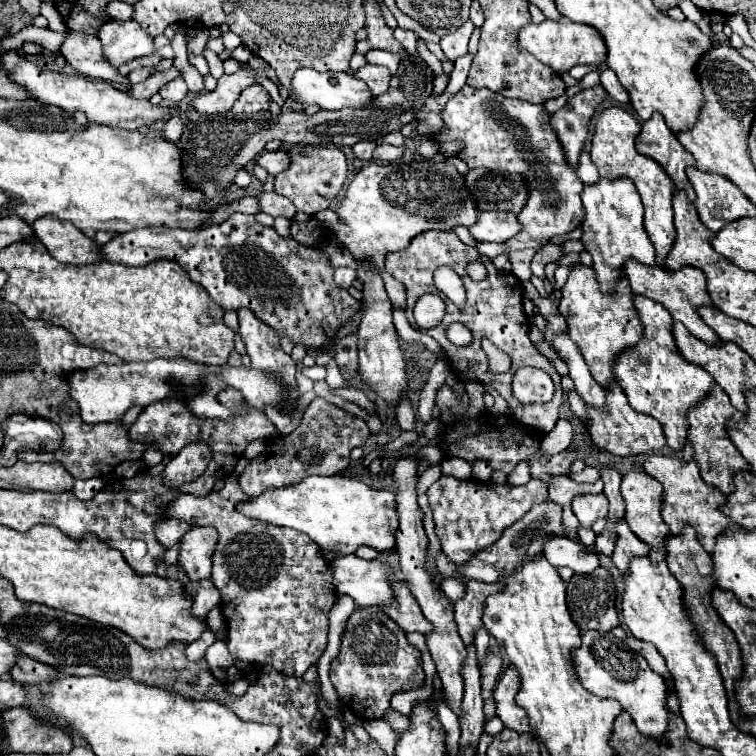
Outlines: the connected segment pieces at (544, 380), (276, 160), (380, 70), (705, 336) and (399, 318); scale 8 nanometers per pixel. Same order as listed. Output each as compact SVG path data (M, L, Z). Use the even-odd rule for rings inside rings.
M521 367L513 377L512 390L521 403L539 403L550 401L555 387L551 377L543 370Z
M265 151L261 153L259 161L257 161L263 169L267 169L271 175L277 175L281 171L285 171L285 167L289 167L291 159L289 159L289 153L287 151Z
M365 65L359 71L355 71L355 77L363 79L367 83L367 87L371 89L371 93L377 97L387 91L389 81L391 81L391 71L381 65Z
M629 259L629 263L625 263L625 275L627 275L629 285L635 295L643 295L643 297L649 297L649 299L661 303L673 315L675 321L681 321L693 333L693 337L705 341L707 345L721 345L721 339L717 337L717 333L713 333L711 327L697 313L699 307L715 307L707 293L705 273L701 269L683 267L679 271L665 271L661 267L649 267L649 265L641 265L641 263Z
M393 309L393 321L395 321L395 329L397 329L399 337L403 339L403 343L415 345L419 341L419 333L409 325L409 321L401 309Z

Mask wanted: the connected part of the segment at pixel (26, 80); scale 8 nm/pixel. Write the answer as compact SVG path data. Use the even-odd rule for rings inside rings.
M1 55L1 63L9 71L9 77L15 83L25 85L25 89L41 103L57 105L67 113L83 111L89 121L99 123L99 125L117 127L117 129L125 129L125 131L139 131L141 127L149 127L151 123L155 123L159 119L165 121L165 119L173 117L173 111L169 107L151 105L147 99L133 99L127 91L123 91L107 81L95 81L95 79L87 79L81 75L77 77L77 75L61 75L55 71L43 71L21 55Z

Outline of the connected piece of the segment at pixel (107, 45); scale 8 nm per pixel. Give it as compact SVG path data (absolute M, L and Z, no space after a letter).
M107 21L99 31L99 39L113 67L155 53L153 37L149 37L137 21Z

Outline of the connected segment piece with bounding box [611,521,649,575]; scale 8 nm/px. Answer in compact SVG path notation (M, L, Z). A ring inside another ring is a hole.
M625 521L617 523L617 545L615 545L615 551L613 551L613 563L615 567L625 575L625 571L629 569L629 559L633 557L647 557L649 555L649 545L647 543L641 543L633 533L631 529L627 527Z

